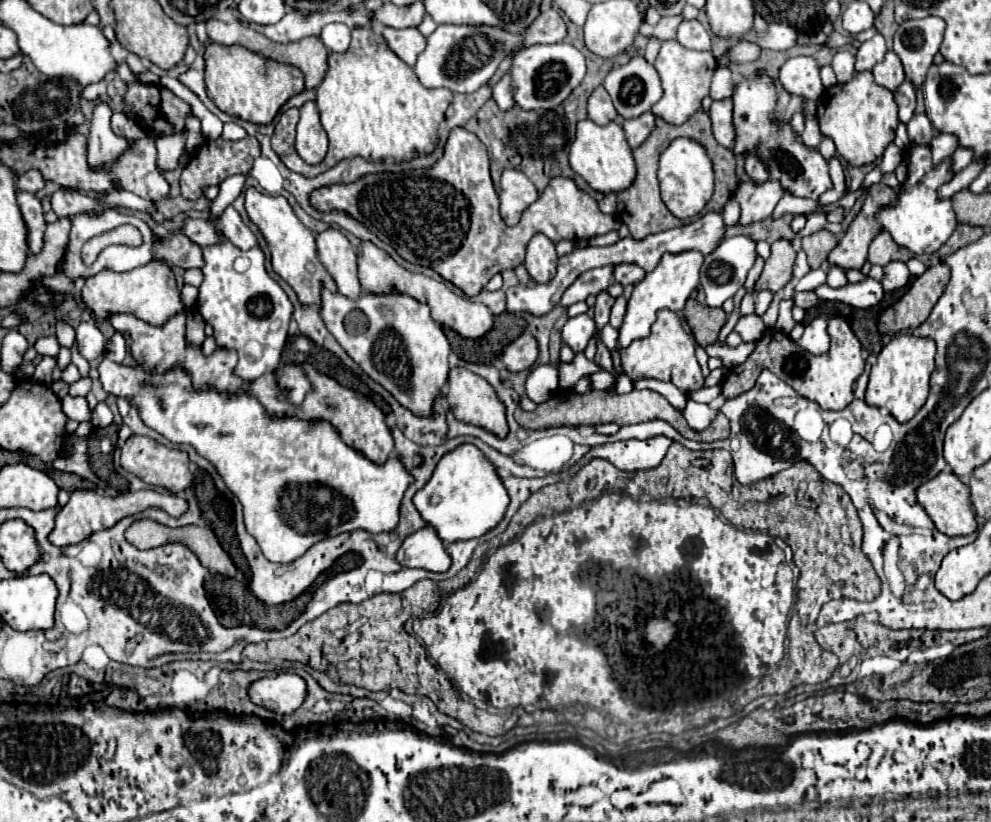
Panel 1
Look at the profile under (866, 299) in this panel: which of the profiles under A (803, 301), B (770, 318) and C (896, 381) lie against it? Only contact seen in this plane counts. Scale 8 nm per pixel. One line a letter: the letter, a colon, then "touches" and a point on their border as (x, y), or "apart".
A: touches (816, 296)
B: apart
C: apart

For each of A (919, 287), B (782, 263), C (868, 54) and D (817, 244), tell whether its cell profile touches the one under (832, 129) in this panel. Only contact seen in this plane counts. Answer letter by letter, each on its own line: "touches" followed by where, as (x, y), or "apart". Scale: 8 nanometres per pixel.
A: apart
B: apart
C: touches (863, 70)
D: apart

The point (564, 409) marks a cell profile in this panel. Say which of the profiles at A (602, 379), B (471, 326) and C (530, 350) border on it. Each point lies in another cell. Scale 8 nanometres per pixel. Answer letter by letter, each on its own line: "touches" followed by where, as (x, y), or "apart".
A: touches (601, 389)
B: apart
C: apart

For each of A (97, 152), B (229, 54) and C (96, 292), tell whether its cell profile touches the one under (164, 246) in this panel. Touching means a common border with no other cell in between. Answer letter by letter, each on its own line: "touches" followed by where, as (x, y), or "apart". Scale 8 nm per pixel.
A: apart
B: apart
C: touches (162, 262)

